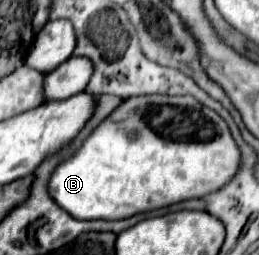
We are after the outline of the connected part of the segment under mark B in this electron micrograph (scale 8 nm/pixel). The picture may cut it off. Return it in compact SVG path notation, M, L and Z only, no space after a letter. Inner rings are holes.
M140 95L126 99L68 161L50 177L52 199L74 219L128 219L136 213L162 209L186 199L206 197L226 185L240 169L240 149L226 121L194 97Z

